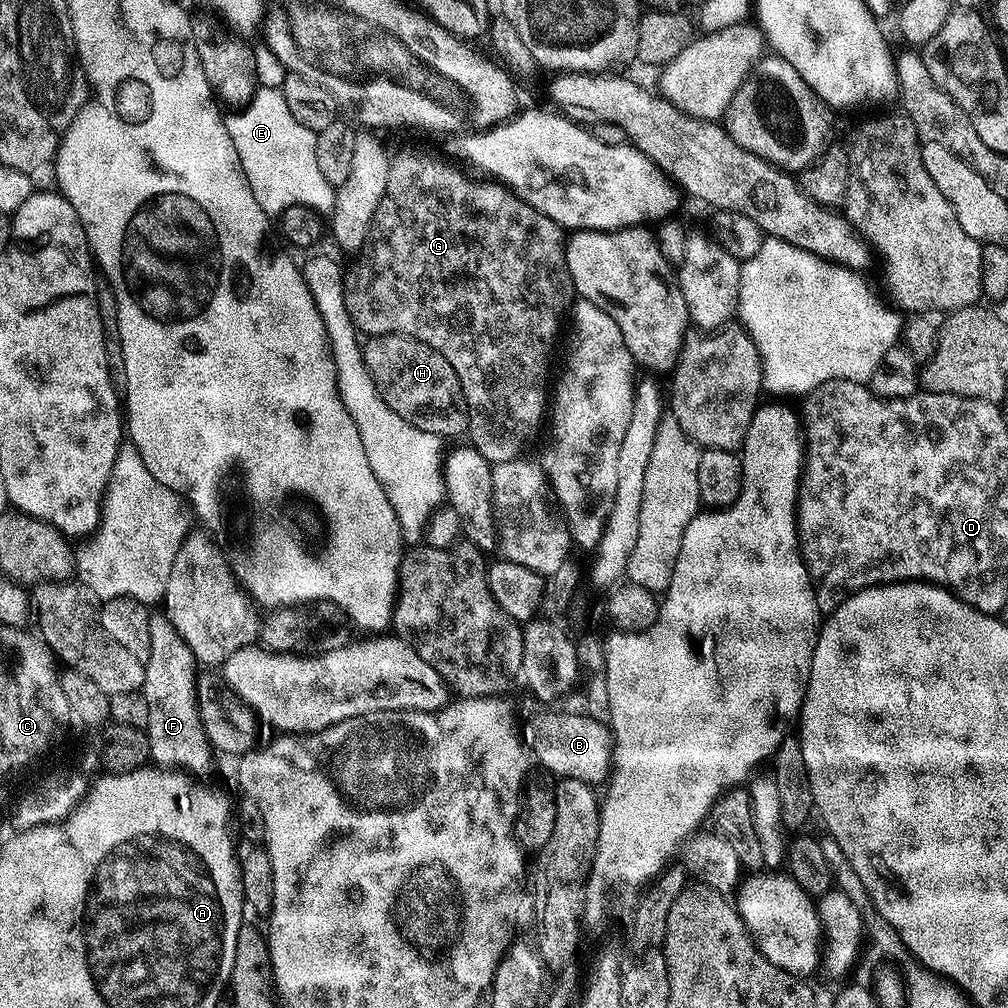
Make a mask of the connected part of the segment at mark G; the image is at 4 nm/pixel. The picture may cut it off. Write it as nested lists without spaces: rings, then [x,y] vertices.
[[[404,152],[396,161],[393,159],[388,165],[386,192],[378,202],[368,238],[359,249],[355,257],[356,265],[353,266],[348,280],[346,276],[343,281],[342,289],[346,311],[357,333],[368,338],[382,335],[406,335],[432,347],[446,358],[454,368],[454,373],[461,383],[461,390],[464,392],[469,418],[467,439],[472,439],[469,440],[471,447],[476,448],[478,454],[482,454],[482,458],[488,460],[489,465],[494,465],[517,459],[523,453],[520,451],[527,446],[528,439],[539,430],[540,423],[543,420],[545,423],[546,409],[550,404],[550,388],[549,385],[547,388],[544,383],[548,380],[548,363],[552,360],[552,347],[556,344],[556,335],[560,332],[560,319],[564,316],[563,310],[556,308],[556,304],[571,309],[574,304],[574,289],[564,257],[565,229],[550,218],[546,218],[546,214],[542,214],[534,206],[521,200],[502,184],[484,183],[488,184],[467,180],[458,169],[451,168],[440,160],[435,161],[430,156],[423,156],[420,152]]]

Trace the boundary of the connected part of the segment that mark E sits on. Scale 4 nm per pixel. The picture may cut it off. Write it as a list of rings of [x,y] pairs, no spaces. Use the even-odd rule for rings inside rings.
[[[257,87],[252,99],[226,123],[230,138],[234,138],[234,150],[242,162],[246,182],[258,198],[258,206],[269,214],[279,214],[284,209],[301,204],[317,214],[331,213],[336,189],[322,178],[316,157],[316,133],[311,132],[286,106],[286,98],[280,88]]]

